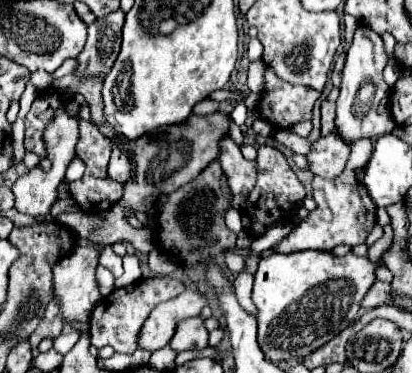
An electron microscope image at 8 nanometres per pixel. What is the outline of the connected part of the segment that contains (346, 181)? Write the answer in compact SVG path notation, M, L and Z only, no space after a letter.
M363 138L361 142L352 142L350 148L349 160L339 178L313 178L313 198L317 202L317 210L309 212L299 228L291 230L291 234L275 246L277 252L289 254L299 250L331 250L339 244L355 246L367 240L369 232L375 226L377 208L373 206L373 200L369 198L365 186L355 178L355 170L367 165L373 152L373 144L371 140Z

